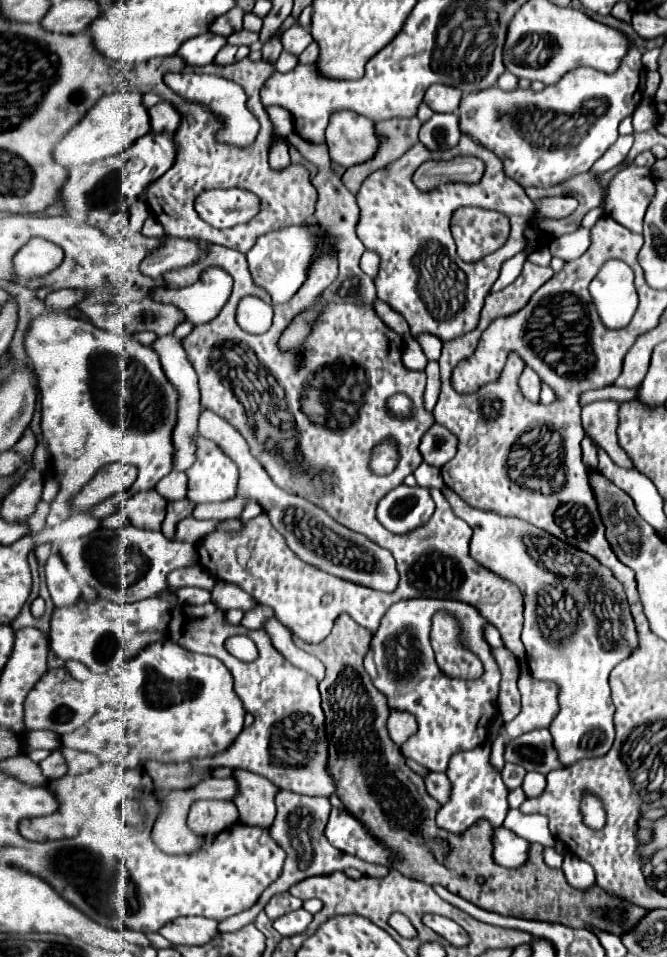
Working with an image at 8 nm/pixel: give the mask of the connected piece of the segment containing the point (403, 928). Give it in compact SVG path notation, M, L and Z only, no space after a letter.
M392 915L390 917L390 925L402 935L402 937L414 937L417 932L412 925L410 925L410 921L404 917L404 915Z

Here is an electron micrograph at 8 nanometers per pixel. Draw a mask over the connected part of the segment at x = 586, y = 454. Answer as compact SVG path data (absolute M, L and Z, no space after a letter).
M584 437L584 441L582 441L582 459L584 459L584 463L590 465L590 469L596 469L598 455L596 455L596 447L592 445L592 441L588 437Z

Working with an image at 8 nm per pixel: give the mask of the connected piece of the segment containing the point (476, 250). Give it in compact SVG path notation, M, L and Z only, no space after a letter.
M460 207L452 215L452 237L462 259L474 261L504 245L510 225L508 217L480 207Z

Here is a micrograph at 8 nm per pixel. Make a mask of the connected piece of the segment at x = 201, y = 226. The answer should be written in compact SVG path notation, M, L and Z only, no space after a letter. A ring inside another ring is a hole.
M178 55L156 57L152 61L136 65L130 71L128 81L124 83L124 87L128 91L156 93L162 101L172 101L172 105L176 105L176 109L180 109L180 129L176 129L176 133L174 133L174 141L178 147L176 161L174 161L172 169L168 169L168 173L164 173L164 177L156 179L146 189L146 203L154 211L154 217L160 219L160 223L168 235L176 235L176 237L184 237L184 239L200 237L210 243L224 245L224 247L236 249L240 253L248 253L250 247L254 245L256 237L276 231L276 229L300 225L302 221L306 221L308 217L314 215L314 205L316 205L318 193L316 193L314 185L310 183L308 169L304 165L290 163L288 167L276 171L268 165L268 149L270 149L274 131L272 131L272 123L261 103L259 93L260 87L264 85L264 81L270 77L272 71L274 71L274 65L270 65L264 59L250 61L246 57L246 59L242 59L234 65L226 65L226 67L220 67L214 63L210 63L206 67L190 67ZM164 73L210 73L210 75L222 75L222 77L230 75L230 79L240 83L240 87L244 89L248 98L247 106L260 123L260 131L258 131L254 143L244 149L218 143L214 139L214 135L218 131L218 123L212 119L212 115L204 107L200 107L196 103L188 103L182 97L178 97L176 93L172 93L172 89L168 89L162 81ZM232 187L254 193L260 199L260 213L250 223L231 229L218 230L206 225L194 211L194 199L204 189L232 189Z

